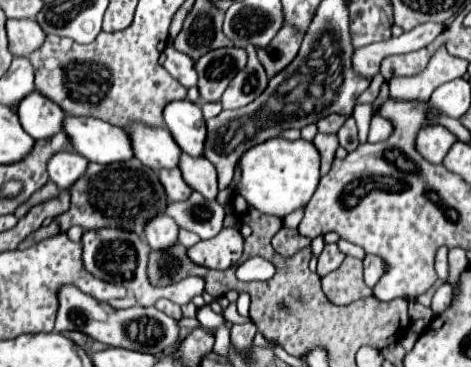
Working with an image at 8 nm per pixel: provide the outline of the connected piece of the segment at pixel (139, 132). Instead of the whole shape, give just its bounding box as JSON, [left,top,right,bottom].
[127,124,183,168]

